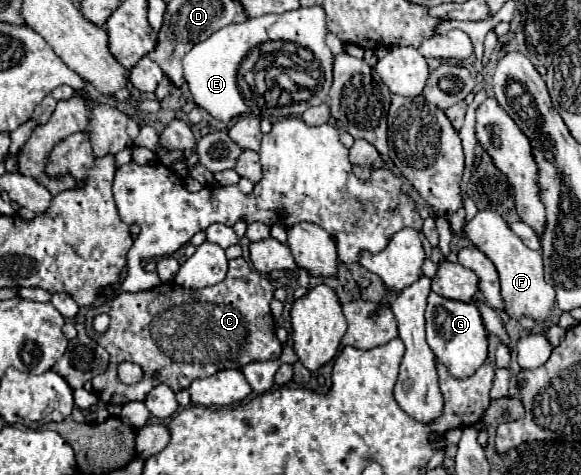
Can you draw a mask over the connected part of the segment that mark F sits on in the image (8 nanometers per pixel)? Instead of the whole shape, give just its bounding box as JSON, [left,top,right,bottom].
[465,211,555,321]

